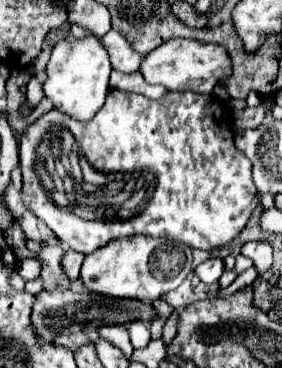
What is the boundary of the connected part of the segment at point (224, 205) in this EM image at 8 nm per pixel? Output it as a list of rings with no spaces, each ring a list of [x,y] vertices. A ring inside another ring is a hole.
[[[110,90],[106,104],[88,122],[74,120],[54,108],[24,130],[20,164],[24,164],[20,168],[21,193],[32,214],[44,220],[60,242],[82,254],[130,234],[162,236],[182,240],[190,248],[214,250],[232,242],[254,208],[260,206],[260,192],[252,182],[252,164],[234,146],[230,112],[212,94],[166,92],[162,98],[150,100],[136,92]],[[54,124],[70,128],[94,170],[116,176],[112,180],[116,194],[114,220],[82,220],[74,212],[56,206],[42,187],[35,173],[36,149],[47,133],[45,129]]]

